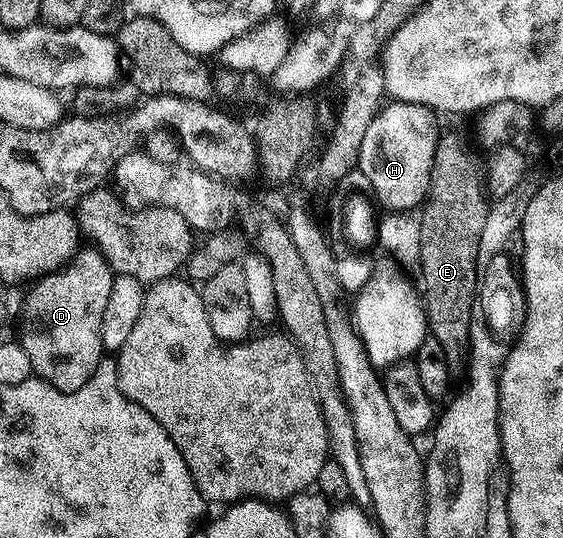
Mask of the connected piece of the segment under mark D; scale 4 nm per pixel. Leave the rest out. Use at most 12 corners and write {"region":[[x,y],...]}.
{"region":[[87,245],[30,288],[17,342],[76,391],[104,358],[113,278]]}

